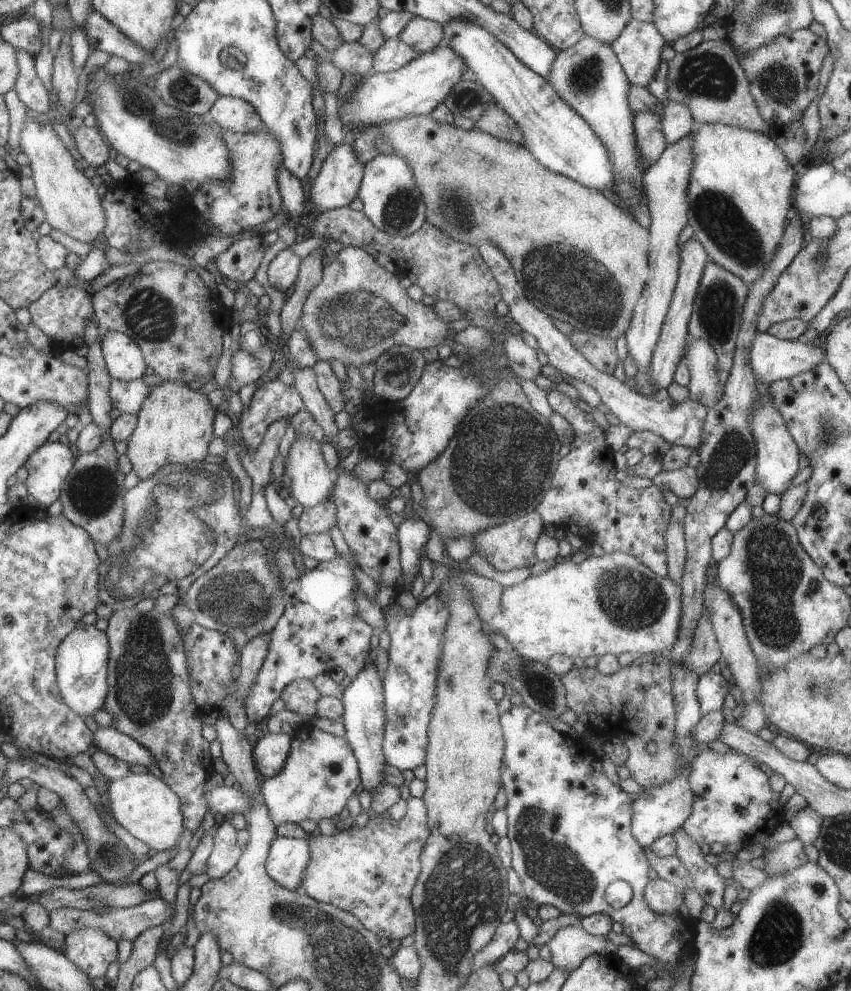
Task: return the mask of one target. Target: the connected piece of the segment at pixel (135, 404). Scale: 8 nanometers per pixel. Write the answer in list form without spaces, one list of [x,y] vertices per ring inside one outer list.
[[[142,378],[132,381],[112,379],[109,394],[113,408],[121,413],[137,415],[150,389]]]

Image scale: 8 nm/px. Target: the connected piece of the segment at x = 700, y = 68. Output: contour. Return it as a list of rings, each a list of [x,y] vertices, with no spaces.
[[[710,40],[677,53],[668,62],[668,100],[686,104],[696,124],[728,124],[745,130],[760,132],[774,138],[777,129],[764,122],[758,106],[750,94],[748,78],[734,54],[730,41]]]

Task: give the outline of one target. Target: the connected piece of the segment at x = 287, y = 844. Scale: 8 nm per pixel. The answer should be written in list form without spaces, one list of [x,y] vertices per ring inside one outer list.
[[[276,837],[272,842],[267,862],[268,876],[287,890],[298,891],[304,868],[310,862],[308,841],[291,837]]]

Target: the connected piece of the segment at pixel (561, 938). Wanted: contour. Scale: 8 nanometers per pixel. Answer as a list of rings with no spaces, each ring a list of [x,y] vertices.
[[[562,926],[547,943],[552,952],[552,964],[564,972],[573,972],[592,954],[615,957],[618,946],[607,936],[592,936],[581,926]]]

